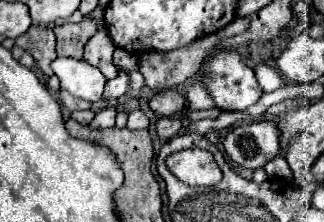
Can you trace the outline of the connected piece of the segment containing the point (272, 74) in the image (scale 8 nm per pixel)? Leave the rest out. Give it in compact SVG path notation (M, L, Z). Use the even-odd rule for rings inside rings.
M260 62L254 68L254 74L256 74L256 80L258 80L258 84L262 86L264 92L274 92L276 88L286 86L282 74L276 68L272 68L268 62Z

